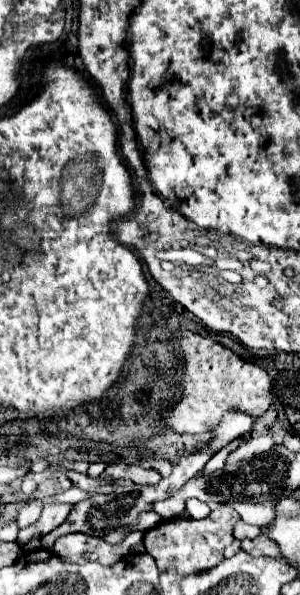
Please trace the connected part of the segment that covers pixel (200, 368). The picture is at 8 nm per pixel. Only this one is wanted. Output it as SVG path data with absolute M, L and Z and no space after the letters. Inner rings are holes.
M192 331L182 333L178 347L182 351L184 377L180 381L180 397L174 399L164 417L166 427L176 433L194 435L214 429L228 407L250 407L254 417L260 417L268 411L272 401L270 377L262 367L240 359L220 343Z

